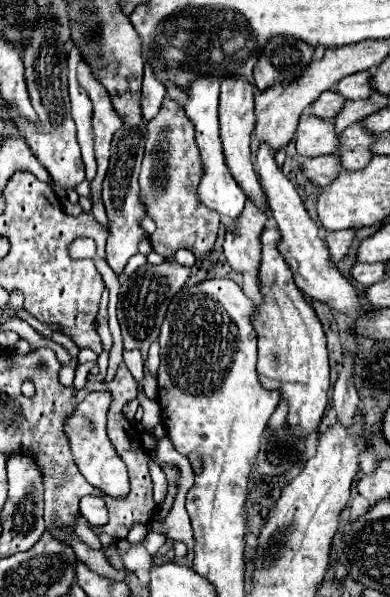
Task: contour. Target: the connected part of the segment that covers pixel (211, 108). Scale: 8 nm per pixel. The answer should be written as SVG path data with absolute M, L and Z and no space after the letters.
M200 75L198 79L194 79L188 85L186 95L188 95L188 99L184 103L184 111L186 111L186 117L194 123L196 145L200 149L200 157L202 157L202 163L204 163L204 175L202 175L202 181L198 185L198 199L200 199L200 203L204 203L212 211L216 211L220 215L222 223L228 225L244 209L246 195L240 189L240 185L236 183L236 179L232 177L232 173L230 173L230 169L226 165L226 159L224 159L224 151L222 151L220 123L218 123L220 81L216 81L216 77L212 77L212 75Z

